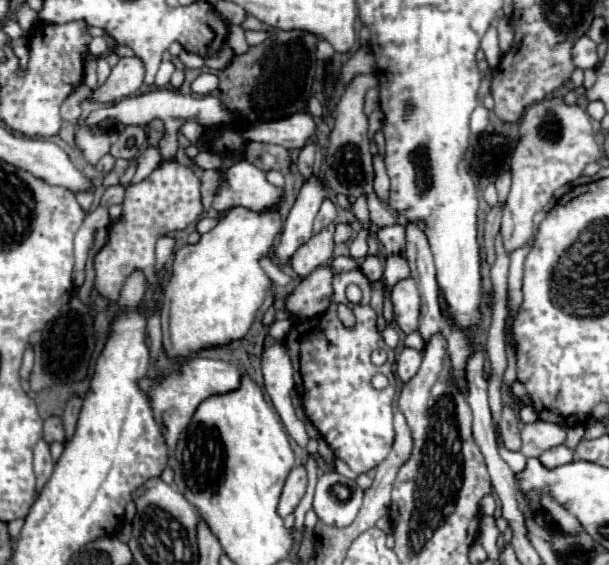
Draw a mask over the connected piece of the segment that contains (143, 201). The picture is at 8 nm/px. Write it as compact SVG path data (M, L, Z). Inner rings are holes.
M164 161L152 171L142 183L128 187L122 203L122 221L110 225L110 239L94 259L96 289L108 299L116 301L124 279L140 267L150 283L146 301L152 299L156 273L154 273L154 241L166 231L186 229L199 220L203 207L201 203L201 182L195 173L182 167L178 161Z

